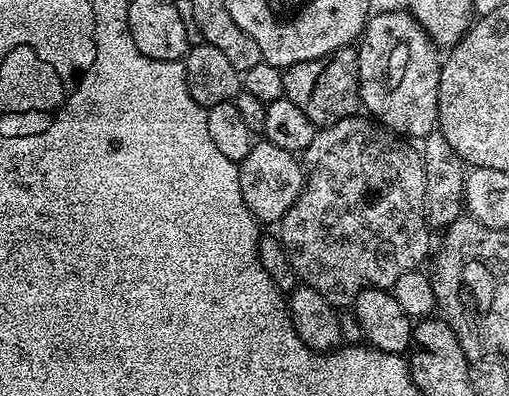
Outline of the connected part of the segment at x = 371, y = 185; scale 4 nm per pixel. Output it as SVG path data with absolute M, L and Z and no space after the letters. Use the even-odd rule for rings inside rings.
M361 114L350 115L344 121L336 121L332 125L328 125L327 127L323 127L321 129L315 130L314 136L312 137L312 145L308 145L308 149L304 152L301 152L300 162L302 165L302 170L304 172L304 182L302 185L302 192L300 193L300 197L296 202L293 203L292 206L288 209L288 213L284 213L280 222L277 224L276 230L277 234L280 236L280 240L283 245L283 249L286 250L288 261L291 263L291 269L294 270L297 278L301 280L303 284L307 287L311 287L316 290L317 293L320 293L324 296L324 298L329 301L331 306L335 309L339 308L349 308L351 304L354 302L354 298L357 297L358 294L361 293L365 287L380 287L383 289L393 288L395 281L397 281L403 273L408 273L409 271L417 271L419 268L423 266L422 262L427 259L431 254L430 251L430 234L432 234L431 228L428 226L426 221L426 166L422 164L422 152L419 150L417 146L409 138L394 134L393 130L387 129L382 126L381 123L375 121L373 118L365 117L366 119L362 119L363 116Z

